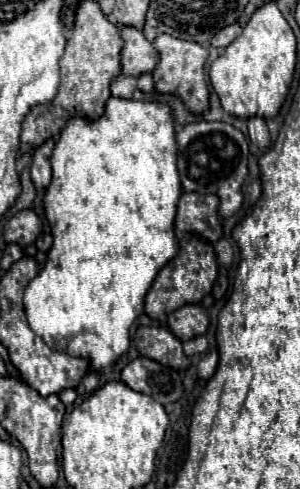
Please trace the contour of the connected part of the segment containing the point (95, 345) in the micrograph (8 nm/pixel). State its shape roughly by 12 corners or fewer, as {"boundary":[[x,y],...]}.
{"boundary":[[109,98],[55,144],[53,246],[23,294],[101,372],[175,254],[165,104]]}

